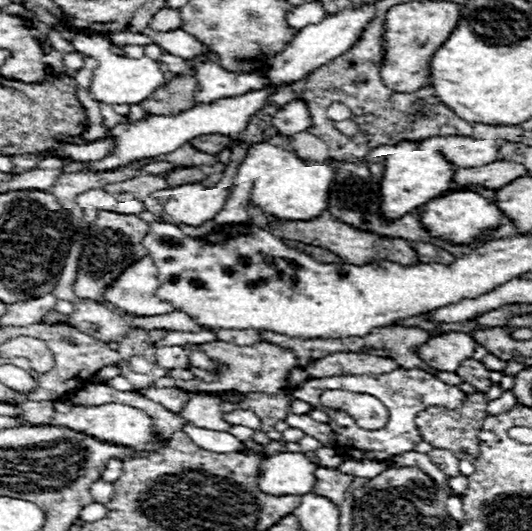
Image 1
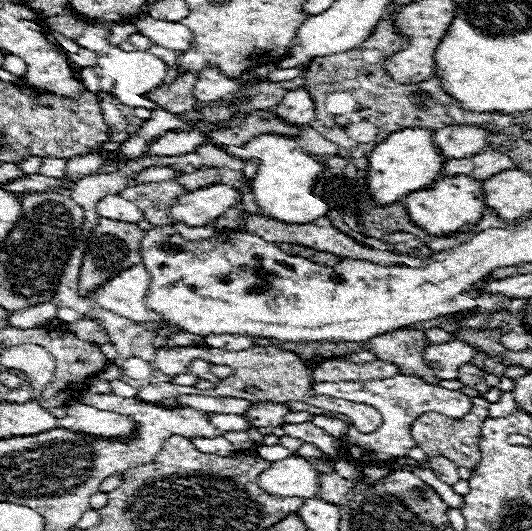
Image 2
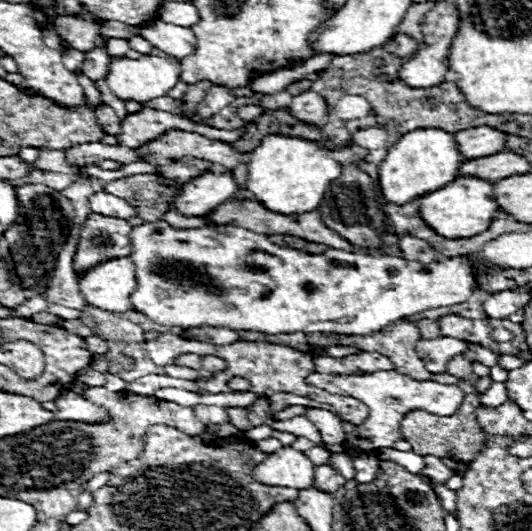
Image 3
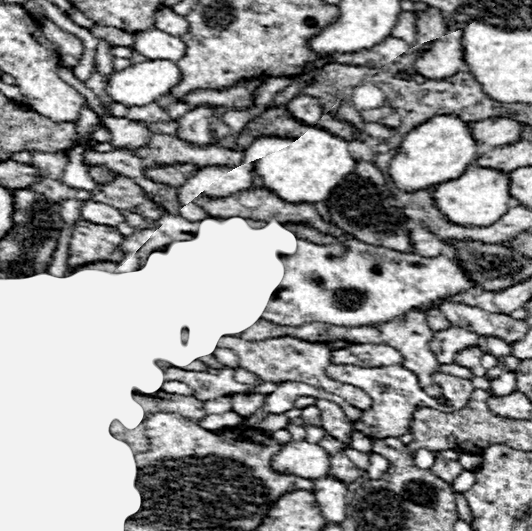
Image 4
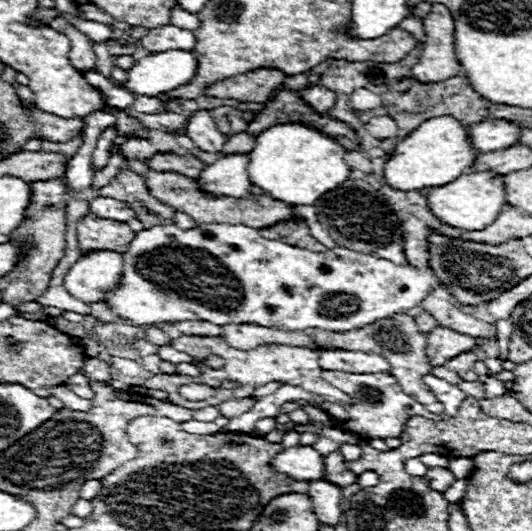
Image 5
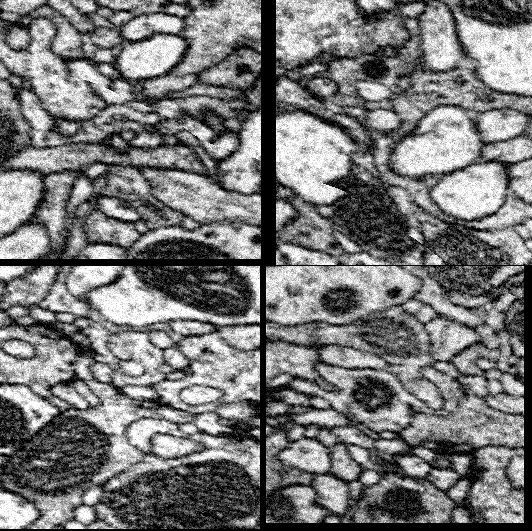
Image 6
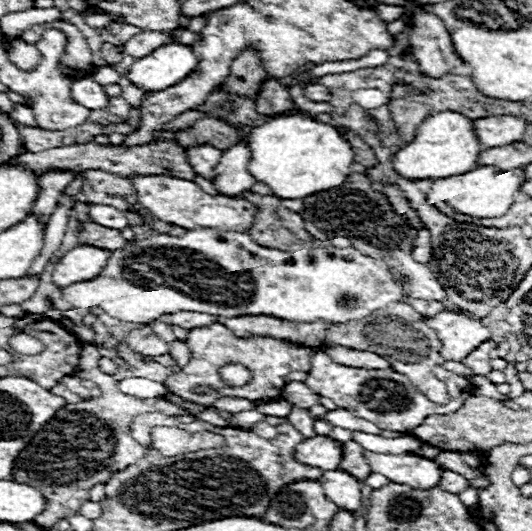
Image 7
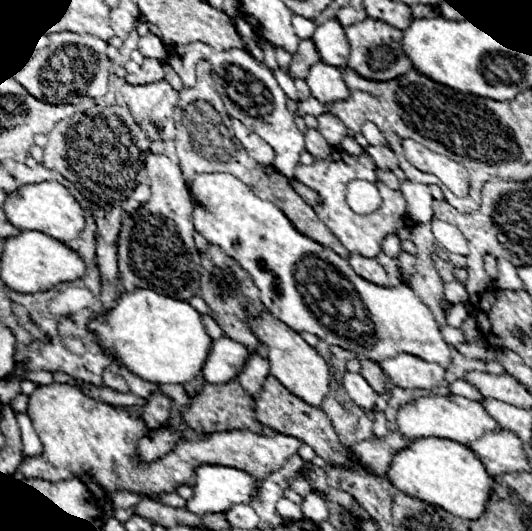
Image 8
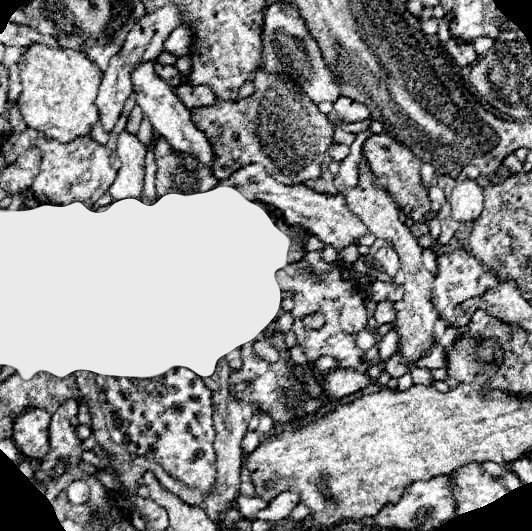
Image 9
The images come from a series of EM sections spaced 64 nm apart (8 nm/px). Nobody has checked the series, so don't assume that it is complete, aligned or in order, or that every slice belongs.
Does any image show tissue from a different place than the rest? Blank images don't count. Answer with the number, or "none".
9

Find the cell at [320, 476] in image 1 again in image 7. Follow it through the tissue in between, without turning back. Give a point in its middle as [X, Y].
[353, 462]

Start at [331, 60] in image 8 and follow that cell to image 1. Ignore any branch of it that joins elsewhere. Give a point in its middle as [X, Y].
[318, 517]

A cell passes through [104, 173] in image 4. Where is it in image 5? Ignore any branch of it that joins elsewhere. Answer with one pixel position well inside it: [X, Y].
[117, 163]

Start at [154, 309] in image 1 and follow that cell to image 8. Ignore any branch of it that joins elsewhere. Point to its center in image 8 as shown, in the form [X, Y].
[409, 370]

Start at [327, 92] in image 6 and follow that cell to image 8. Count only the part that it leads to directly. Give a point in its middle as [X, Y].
[116, 382]

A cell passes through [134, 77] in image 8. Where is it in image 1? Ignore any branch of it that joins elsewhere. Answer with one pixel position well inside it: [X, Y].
[471, 371]

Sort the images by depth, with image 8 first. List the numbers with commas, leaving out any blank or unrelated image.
8, 7, 6, 5, 4, 3, 2, 1

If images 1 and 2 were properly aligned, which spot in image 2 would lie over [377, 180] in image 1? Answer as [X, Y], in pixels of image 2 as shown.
[358, 175]

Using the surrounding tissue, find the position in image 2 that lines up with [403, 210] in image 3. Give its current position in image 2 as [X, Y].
[394, 204]

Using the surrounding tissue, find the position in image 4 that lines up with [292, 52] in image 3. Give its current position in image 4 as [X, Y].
[282, 59]

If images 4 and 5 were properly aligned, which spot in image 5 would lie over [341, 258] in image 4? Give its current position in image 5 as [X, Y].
[331, 265]

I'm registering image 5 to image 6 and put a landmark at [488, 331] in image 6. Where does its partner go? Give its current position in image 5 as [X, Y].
[487, 335]

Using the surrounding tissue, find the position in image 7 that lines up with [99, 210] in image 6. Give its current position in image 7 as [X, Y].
[85, 215]

